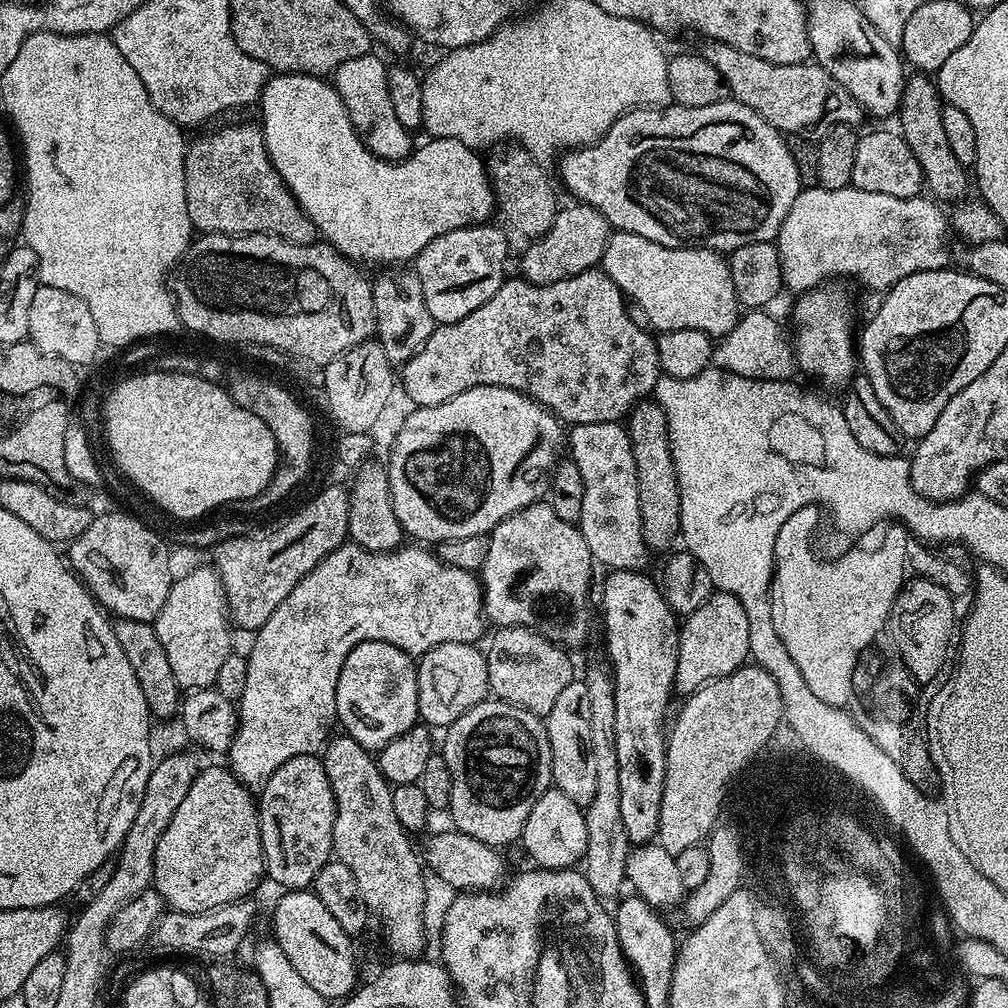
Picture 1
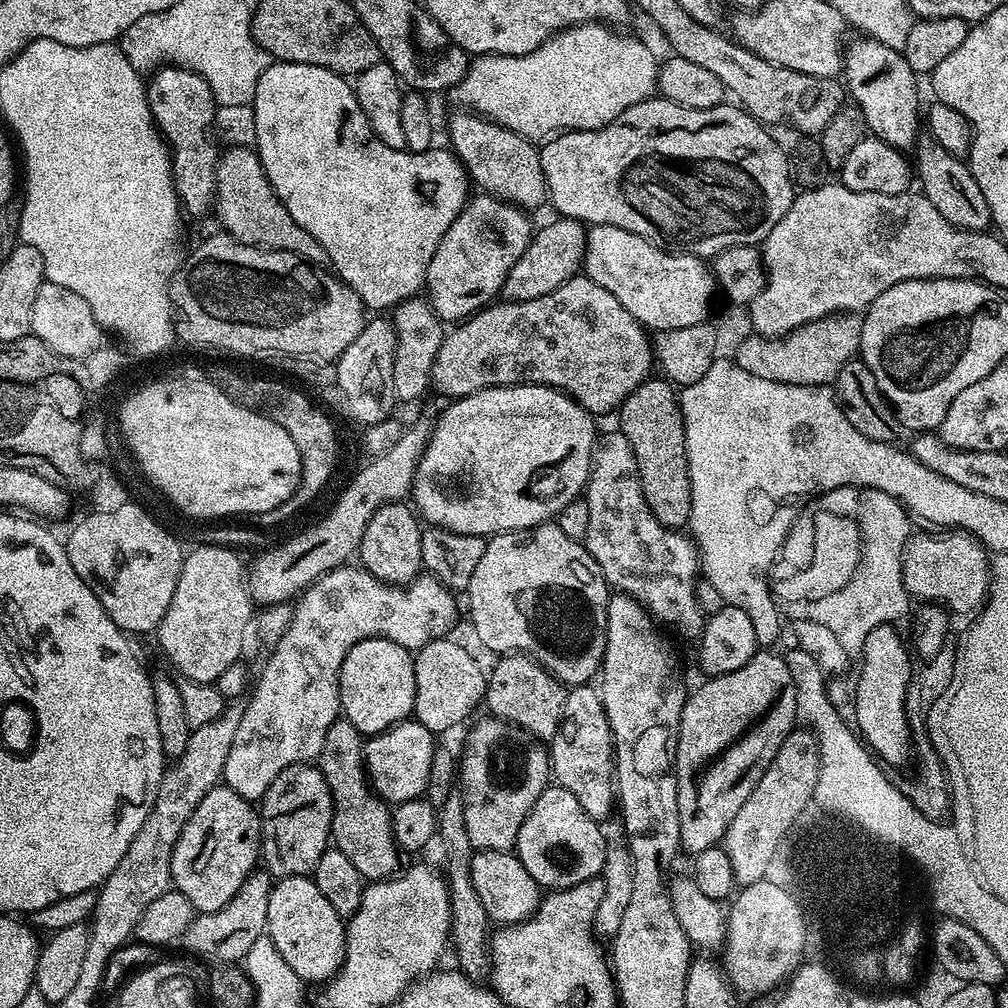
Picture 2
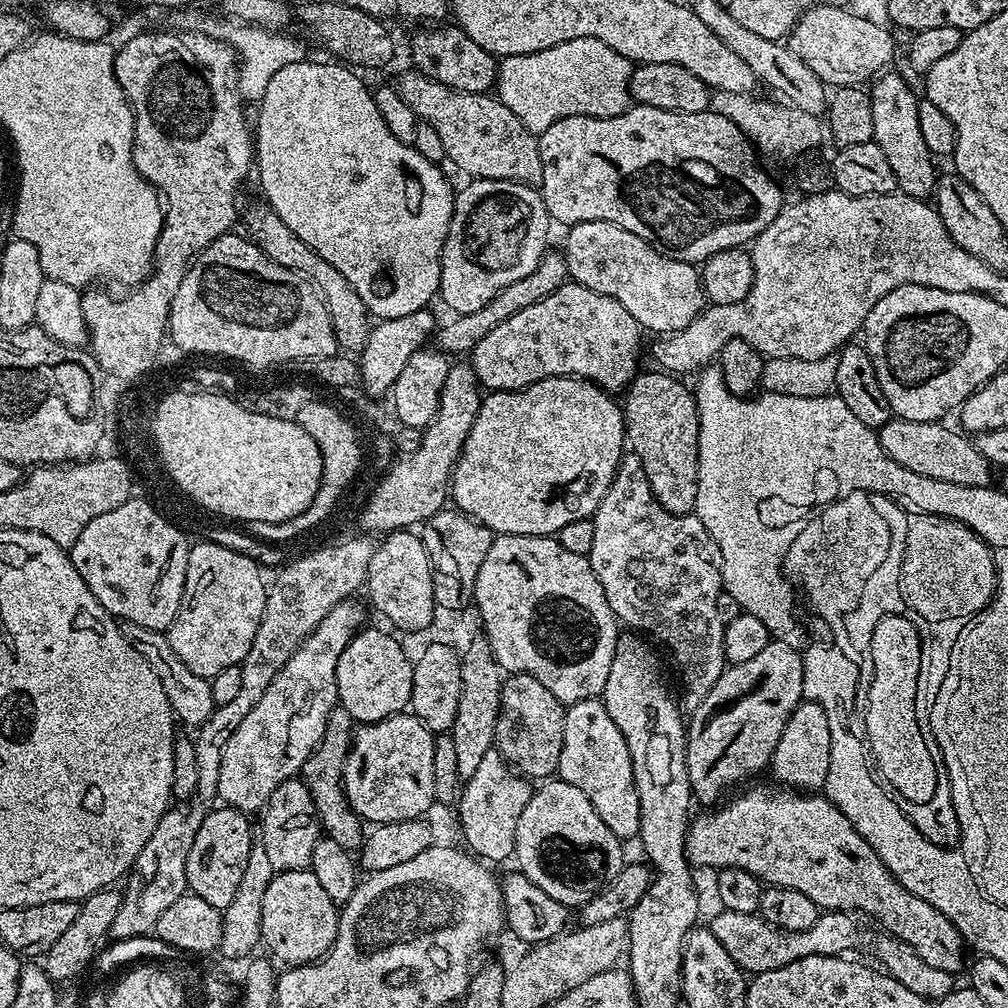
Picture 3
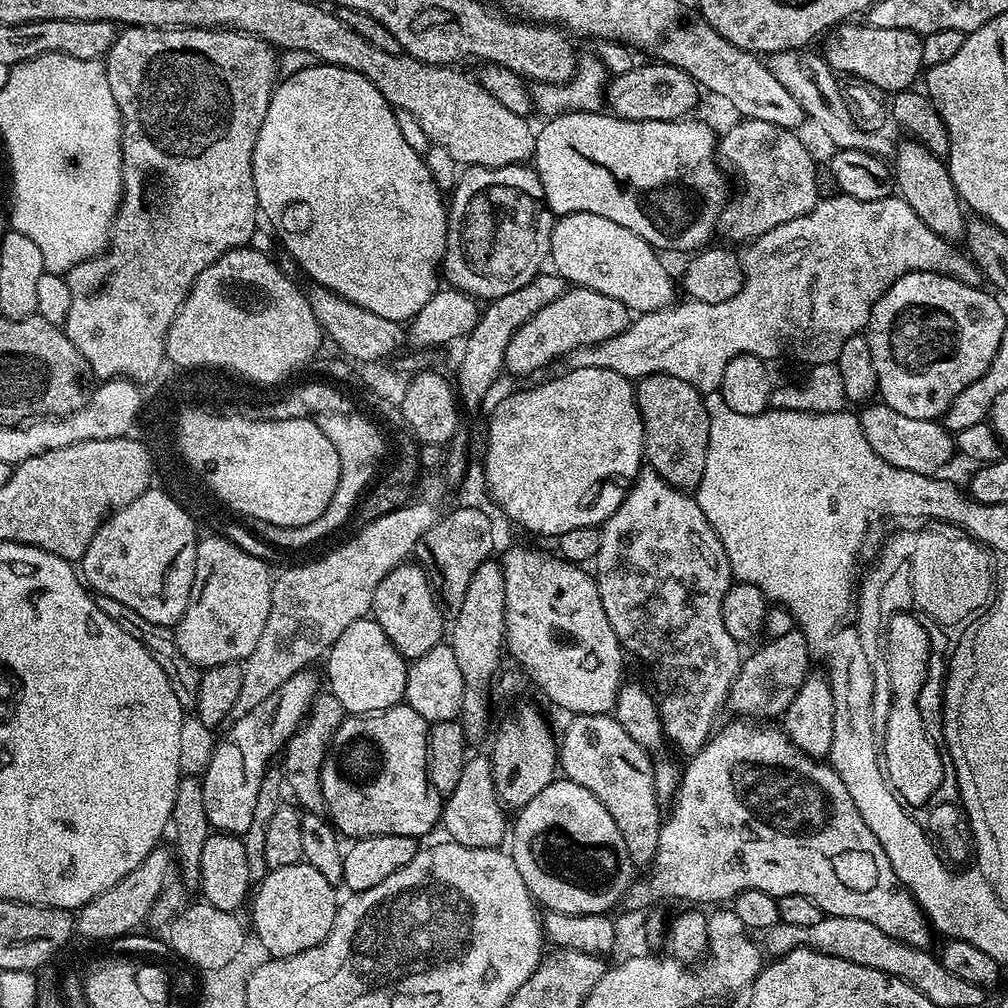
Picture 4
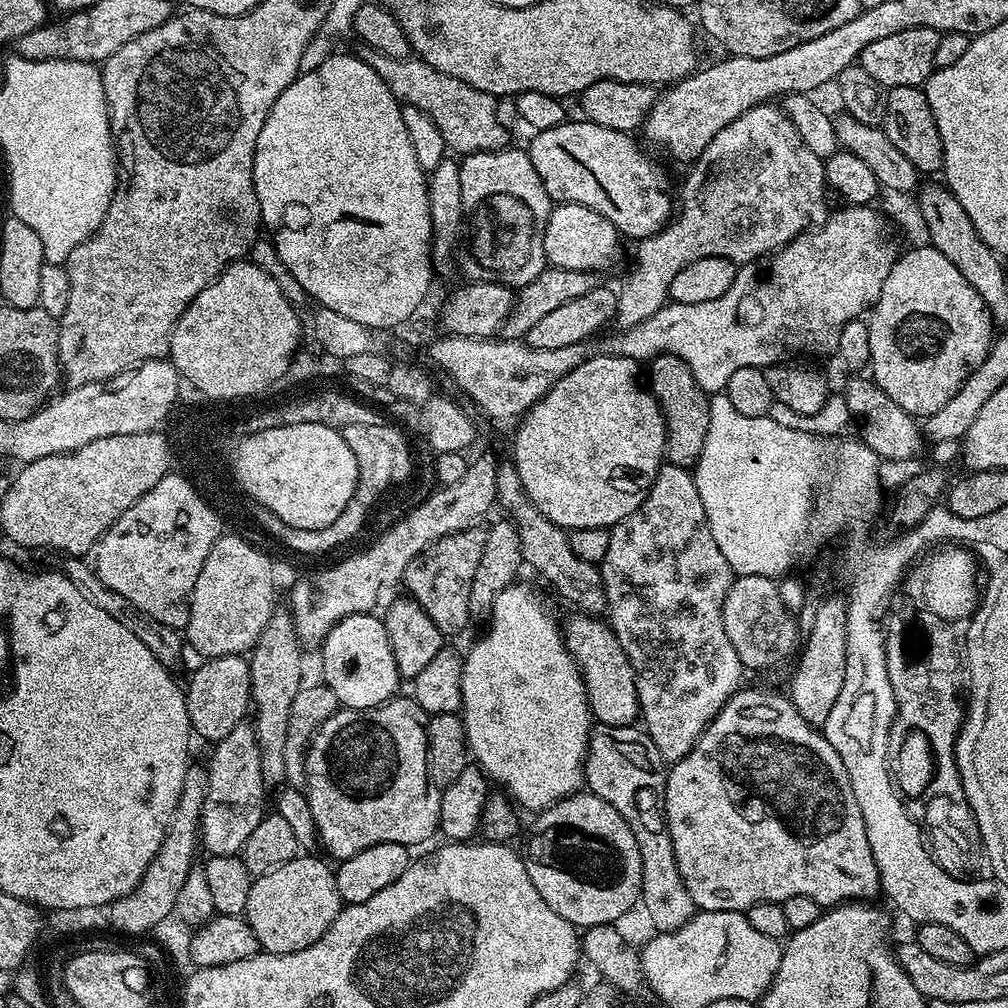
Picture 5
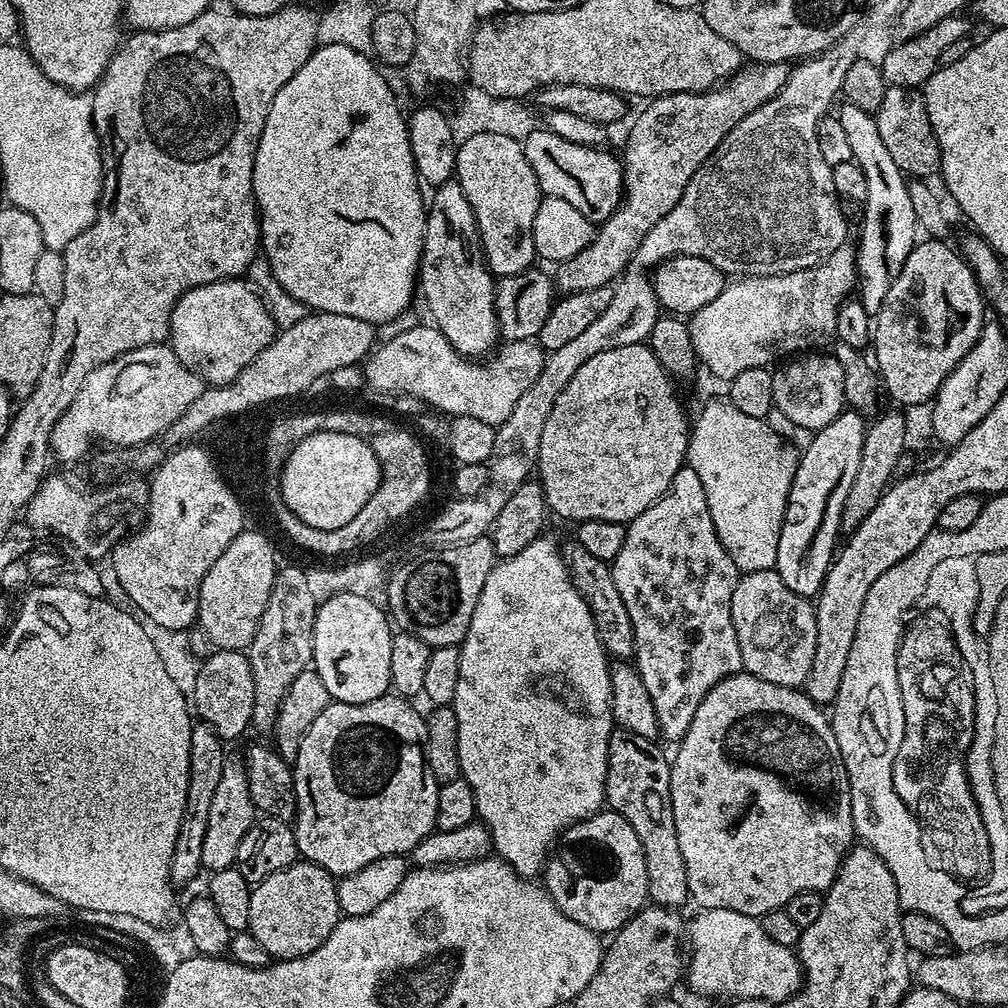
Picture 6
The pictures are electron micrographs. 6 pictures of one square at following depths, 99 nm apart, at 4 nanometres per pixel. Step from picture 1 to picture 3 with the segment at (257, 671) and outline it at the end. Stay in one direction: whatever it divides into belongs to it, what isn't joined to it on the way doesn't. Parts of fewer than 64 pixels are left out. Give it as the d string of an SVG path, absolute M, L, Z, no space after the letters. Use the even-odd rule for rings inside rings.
M349 598L332 607L316 629L296 647L282 670L278 670L274 682L266 686L266 694L258 698L258 706L242 718L238 730L228 733L216 791L227 807L245 814L259 813L276 787L293 779L318 746L326 730L326 718L338 704L334 695L338 658L366 624L364 608L356 602Z

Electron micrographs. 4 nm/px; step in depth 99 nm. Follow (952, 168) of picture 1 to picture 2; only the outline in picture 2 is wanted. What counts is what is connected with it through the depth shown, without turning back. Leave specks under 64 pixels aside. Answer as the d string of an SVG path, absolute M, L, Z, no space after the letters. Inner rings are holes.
M921 135L914 145L914 172L918 177L918 188L930 202L934 202L934 210L959 228L971 232L985 231L992 224L990 206L986 206L986 197L982 194L978 182L974 182L974 174L961 157L950 154L950 150L942 150L933 136Z

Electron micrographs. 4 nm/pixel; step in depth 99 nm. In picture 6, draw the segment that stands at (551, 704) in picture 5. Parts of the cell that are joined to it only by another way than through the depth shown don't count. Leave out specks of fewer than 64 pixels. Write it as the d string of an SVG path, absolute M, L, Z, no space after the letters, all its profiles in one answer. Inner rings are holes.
M539 538L530 542L524 550L508 559L501 559L486 578L478 606L474 606L474 618L470 618L470 630L466 630L464 643L459 645L458 690L450 707L458 718L458 762L463 780L474 790L476 815L488 827L492 847L499 859L505 860L519 876L536 878L557 843L564 829L577 820L590 818L605 807L604 787L608 777L608 747L614 731L612 718L612 687L610 686L610 656L599 640L594 618L582 594L572 585L571 575L561 549L552 540Z

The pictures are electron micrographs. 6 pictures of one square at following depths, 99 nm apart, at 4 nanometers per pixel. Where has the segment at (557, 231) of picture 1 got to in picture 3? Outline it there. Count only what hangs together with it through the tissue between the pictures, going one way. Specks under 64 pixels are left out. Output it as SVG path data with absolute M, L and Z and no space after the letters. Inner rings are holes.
M555 250L545 252L533 272L526 274L526 278L506 286L506 290L502 290L491 302L482 306L482 310L474 310L474 314L453 315L448 318L452 320L446 321L441 328L439 325L434 332L435 347L452 358L463 357L460 356L463 352L464 355L471 353L473 346L484 338L490 330L494 330L494 326L498 326L498 322L506 322L506 318L518 314L518 310L526 310L526 306L554 294L554 290L558 290L568 279L568 267L564 262L563 255Z

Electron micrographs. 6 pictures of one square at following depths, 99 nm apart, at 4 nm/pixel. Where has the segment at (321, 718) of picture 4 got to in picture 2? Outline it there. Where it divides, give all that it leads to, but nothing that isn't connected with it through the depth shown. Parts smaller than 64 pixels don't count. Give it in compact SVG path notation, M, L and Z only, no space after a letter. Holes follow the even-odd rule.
M337 718L326 730L318 767L326 778L326 786L330 786L332 791L331 843L342 850L350 862L354 862L358 874L362 874L365 881L375 882L397 875L402 853L396 847L392 833L389 805L373 792L368 782L368 773L364 770L365 743L365 737L354 726L354 722Z

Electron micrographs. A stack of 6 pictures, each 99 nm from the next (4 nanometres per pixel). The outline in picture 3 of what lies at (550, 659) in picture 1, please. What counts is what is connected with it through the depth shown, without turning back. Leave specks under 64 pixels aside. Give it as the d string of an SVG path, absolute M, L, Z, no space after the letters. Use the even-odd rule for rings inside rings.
M525 672L505 675L497 714L495 751L525 778L540 782L551 777L558 766L558 754L562 752L564 709L565 705L560 704L538 678L530 678Z

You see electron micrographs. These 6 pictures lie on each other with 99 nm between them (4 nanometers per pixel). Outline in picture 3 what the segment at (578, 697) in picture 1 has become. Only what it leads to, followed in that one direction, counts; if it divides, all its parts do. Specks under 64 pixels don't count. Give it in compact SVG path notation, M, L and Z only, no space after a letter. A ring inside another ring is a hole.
M603 699L583 700L567 705L564 709L564 725L562 726L562 752L558 754L556 767L559 779L570 782L570 786L578 786L586 798L590 798L590 806L598 810L598 818L614 830L620 841L640 835L640 807L634 786L630 750L626 746L626 738L618 726L614 726L614 718L606 710Z

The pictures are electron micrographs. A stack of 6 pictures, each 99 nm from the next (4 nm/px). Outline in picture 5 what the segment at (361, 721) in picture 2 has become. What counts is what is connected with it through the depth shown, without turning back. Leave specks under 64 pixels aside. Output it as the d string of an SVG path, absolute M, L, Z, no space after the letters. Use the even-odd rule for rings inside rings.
M359 612L342 618L330 630L322 645L324 651L323 683L346 708L373 708L397 695L402 677L390 650L390 638L383 619L376 614Z

